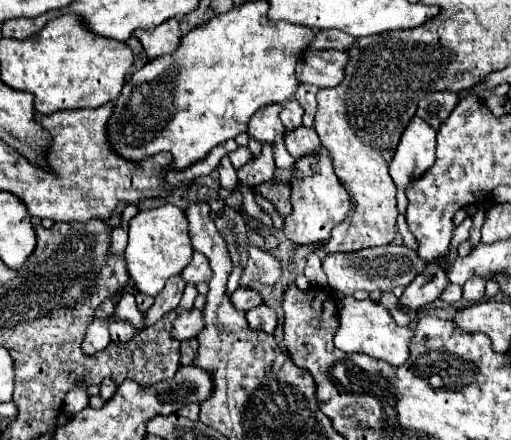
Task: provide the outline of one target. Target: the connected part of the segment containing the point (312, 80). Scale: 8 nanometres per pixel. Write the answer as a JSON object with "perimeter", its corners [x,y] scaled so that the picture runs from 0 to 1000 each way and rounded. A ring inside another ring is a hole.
{"perimeter":[[[632,114],[601,118],[601,136],[585,150],[585,177],[593,191],[620,200],[656,200],[671,186],[671,159],[679,155],[679,118]]]}

